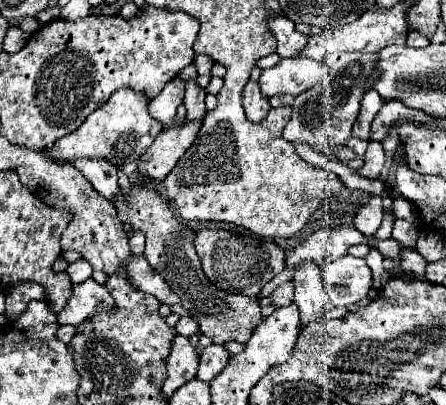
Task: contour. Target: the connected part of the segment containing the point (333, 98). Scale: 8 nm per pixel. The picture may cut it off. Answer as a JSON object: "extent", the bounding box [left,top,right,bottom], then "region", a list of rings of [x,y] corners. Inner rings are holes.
{"extent":[282,52,378,170],"region":[[[346,52],[330,54],[324,60],[328,74],[314,88],[308,88],[306,92],[296,96],[296,100],[292,104],[292,110],[294,110],[292,118],[286,124],[282,136],[288,142],[306,142],[316,152],[324,152],[324,154],[334,152],[350,168],[356,168],[356,170],[362,168],[364,160],[360,156],[354,156],[354,152],[350,152],[350,150],[340,150],[340,146],[350,136],[356,116],[360,112],[360,100],[364,96],[364,82],[372,72],[374,56],[378,56],[378,54],[362,54],[362,56],[346,54]]]}

